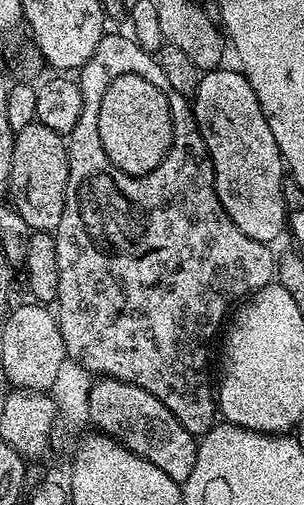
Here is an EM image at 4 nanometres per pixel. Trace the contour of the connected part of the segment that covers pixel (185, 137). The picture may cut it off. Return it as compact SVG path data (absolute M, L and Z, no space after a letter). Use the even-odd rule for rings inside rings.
M108 31L101 38L101 42L97 42L97 50L93 50L93 58L89 58L89 62L85 62L82 68L78 69L77 79L79 88L83 92L83 113L77 126L73 126L70 136L66 137L69 182L65 194L65 210L61 214L61 222L53 233L57 246L57 270L59 271L57 319L61 338L65 342L68 361L74 362L76 360L85 371L96 372L94 374L96 377L129 382L133 386L141 386L141 390L149 390L149 394L153 394L153 398L157 398L157 402L165 405L179 419L181 426L185 426L185 430L189 430L191 436L201 438L206 432L210 432L217 423L217 396L213 391L213 376L211 380L210 374L207 373L207 355L211 352L211 339L214 338L219 323L223 319L225 319L224 321L228 319L236 302L250 297L276 279L277 256L276 253L270 252L272 249L268 245L241 234L241 230L237 230L233 218L229 218L229 214L225 214L225 206L221 206L221 198L217 198L213 162L209 158L209 150L199 133L192 101L188 97L186 100L171 85L166 70L155 59L156 57L152 53L145 51L130 35L118 36L117 33ZM123 74L140 75L141 78L145 78L146 81L157 86L158 90L161 90L165 94L165 98L168 99L169 114L172 115L171 148L164 160L151 173L144 176L130 176L119 170L109 160L109 155L105 154L105 147L102 145L98 130L98 111L101 107L102 94L108 90L109 84L115 78L119 78Z

